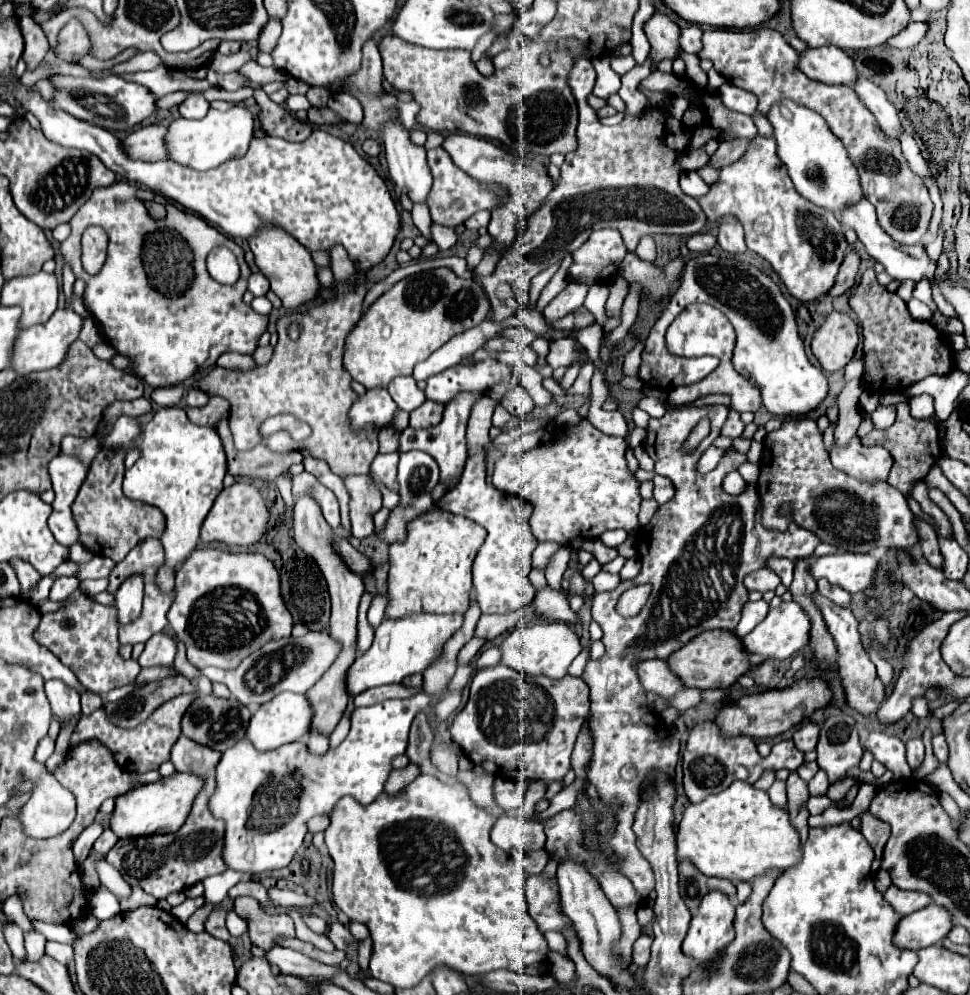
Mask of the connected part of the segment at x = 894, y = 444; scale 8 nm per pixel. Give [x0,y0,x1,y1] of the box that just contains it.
[860,402,942,498]

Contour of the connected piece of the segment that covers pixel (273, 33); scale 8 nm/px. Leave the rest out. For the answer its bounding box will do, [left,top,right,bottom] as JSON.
[258,18,282,52]

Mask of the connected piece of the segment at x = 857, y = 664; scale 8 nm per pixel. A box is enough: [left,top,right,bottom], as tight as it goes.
[814,592,886,716]

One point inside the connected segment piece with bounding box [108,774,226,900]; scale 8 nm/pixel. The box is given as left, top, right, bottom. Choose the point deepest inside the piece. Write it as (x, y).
(163, 864)

